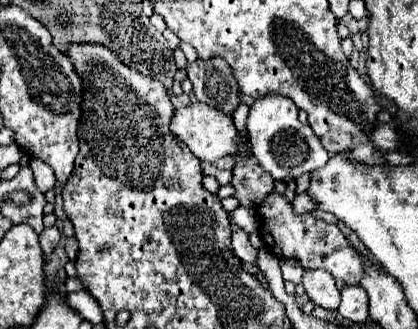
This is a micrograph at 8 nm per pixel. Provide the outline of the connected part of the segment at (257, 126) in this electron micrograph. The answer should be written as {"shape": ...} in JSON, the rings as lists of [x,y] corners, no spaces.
{"shape":[[[267,93],[265,97],[255,99],[255,103],[251,105],[251,113],[247,119],[251,153],[275,181],[281,181],[285,177],[299,177],[307,171],[321,169],[329,161],[329,153],[323,149],[313,129],[299,123],[297,111],[297,105],[279,93]]]}

